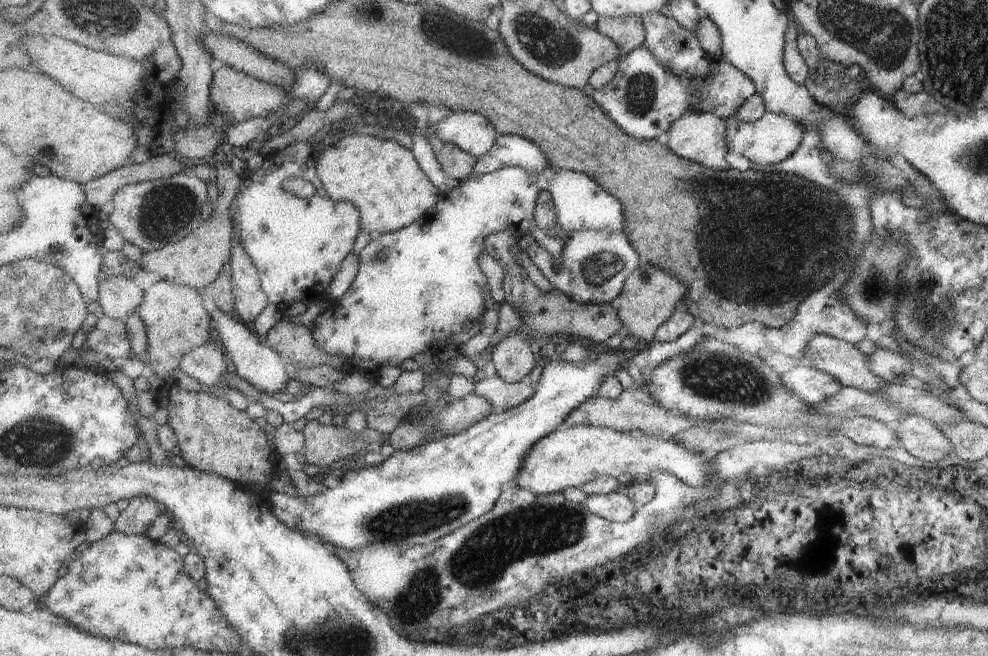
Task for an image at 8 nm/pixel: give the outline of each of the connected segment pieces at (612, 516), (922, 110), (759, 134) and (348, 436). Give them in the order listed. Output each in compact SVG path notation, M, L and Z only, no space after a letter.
M625 488L608 495L588 495L584 504L597 516L617 522L631 520L639 507L635 506L634 500L627 494Z
M900 88L892 94L890 100L894 107L907 118L947 112L944 106L933 100L923 90L920 93L907 93Z
M765 111L761 118L753 122L743 122L735 117L725 119L725 144L727 150L743 156L756 165L770 165L782 162L795 149L803 136L803 128L788 116Z
M317 420L307 422L301 431L306 440L305 462L320 468L331 466L341 459L353 463L365 453L363 450L371 450L371 444L373 450L379 451L385 440L383 433L371 428L354 433Z

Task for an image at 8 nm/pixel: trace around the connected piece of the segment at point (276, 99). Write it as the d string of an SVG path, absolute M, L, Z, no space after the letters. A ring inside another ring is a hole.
M224 65L214 71L211 100L216 112L219 112L231 125L238 125L255 117L269 117L270 113L286 104L288 93L285 88L278 87L277 84L271 85L246 72Z

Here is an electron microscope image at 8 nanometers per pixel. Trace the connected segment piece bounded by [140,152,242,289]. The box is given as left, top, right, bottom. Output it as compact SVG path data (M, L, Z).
M221 152L215 156L213 163L218 172L216 183L220 197L213 204L211 216L203 221L193 234L186 236L178 243L143 255L140 262L143 270L158 274L161 280L175 281L177 284L194 289L206 288L212 285L222 274L223 268L230 264L234 248L234 226L230 210L240 191L242 178L233 172L233 168Z

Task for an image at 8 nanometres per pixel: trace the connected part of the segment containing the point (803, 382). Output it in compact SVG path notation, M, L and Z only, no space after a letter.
M795 368L787 374L781 374L783 386L791 388L791 394L797 395L808 405L816 405L839 392L842 384L827 373L811 368Z

